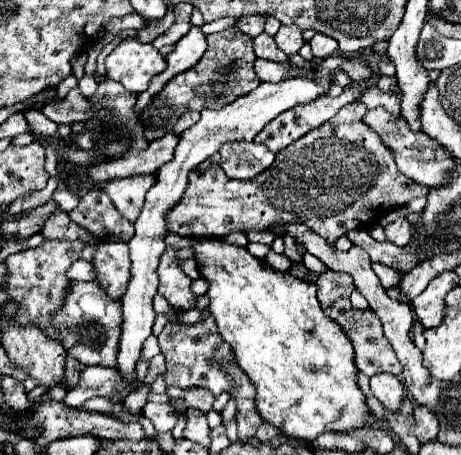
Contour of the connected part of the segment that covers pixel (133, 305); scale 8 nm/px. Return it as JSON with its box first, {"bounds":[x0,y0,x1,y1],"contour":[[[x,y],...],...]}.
{"bounds":[118,52,388,388],"contour":[[[372,52],[372,54],[358,54],[358,56],[330,56],[328,58],[324,58],[320,63],[320,70],[316,70],[316,78],[318,78],[318,82],[314,82],[314,80],[306,80],[306,78],[290,78],[290,80],[282,80],[282,82],[278,82],[278,84],[270,84],[270,82],[262,82],[256,90],[252,90],[250,94],[246,94],[244,98],[236,98],[234,102],[230,102],[230,104],[226,104],[224,108],[220,108],[220,110],[202,110],[202,118],[198,120],[198,124],[194,124],[194,126],[190,126],[190,130],[186,130],[182,136],[180,136],[180,142],[178,142],[178,146],[176,146],[176,150],[174,150],[174,158],[170,160],[170,162],[166,162],[164,166],[160,166],[158,168],[158,172],[156,172],[156,182],[154,182],[154,186],[148,190],[148,194],[146,194],[146,204],[144,204],[144,208],[142,208],[142,212],[140,212],[140,216],[138,216],[138,220],[134,222],[134,228],[136,228],[136,232],[134,232],[134,236],[132,236],[132,240],[128,242],[128,246],[130,246],[130,260],[132,260],[132,276],[130,276],[130,282],[128,282],[128,290],[126,290],[126,294],[122,296],[122,310],[124,310],[124,322],[122,322],[122,336],[120,336],[120,352],[118,352],[118,370],[122,372],[122,376],[124,376],[124,380],[128,380],[130,384],[132,384],[132,388],[136,388],[138,384],[136,384],[136,380],[134,380],[134,364],[138,362],[138,354],[140,354],[140,350],[142,350],[142,344],[144,344],[144,340],[152,334],[152,324],[154,324],[154,308],[152,308],[152,298],[154,298],[154,294],[158,292],[158,274],[156,274],[156,268],[158,268],[158,260],[160,260],[160,254],[166,250],[166,242],[164,242],[164,238],[166,238],[166,234],[168,234],[168,228],[166,228],[166,216],[168,216],[168,212],[182,200],[182,196],[184,196],[184,190],[186,190],[186,186],[188,186],[188,174],[198,166],[198,164],[202,164],[206,158],[210,158],[212,154],[216,154],[218,152],[218,148],[222,146],[222,144],[226,144],[226,142],[234,142],[234,140],[242,140],[242,142],[250,142],[250,140],[254,140],[254,136],[270,122],[270,120],[274,120],[278,114],[282,114],[282,112],[286,112],[286,110],[290,110],[290,108],[294,108],[296,104],[304,104],[304,102],[312,102],[314,98],[318,98],[318,96],[322,96],[324,92],[326,92],[326,88],[330,86],[330,72],[332,70],[338,70],[340,68],[340,64],[344,62],[344,60],[350,60],[350,62],[362,62],[362,64],[368,64],[368,66],[374,66],[374,64],[378,64],[378,62],[382,62],[382,60],[388,60],[388,54],[386,52]]]}

